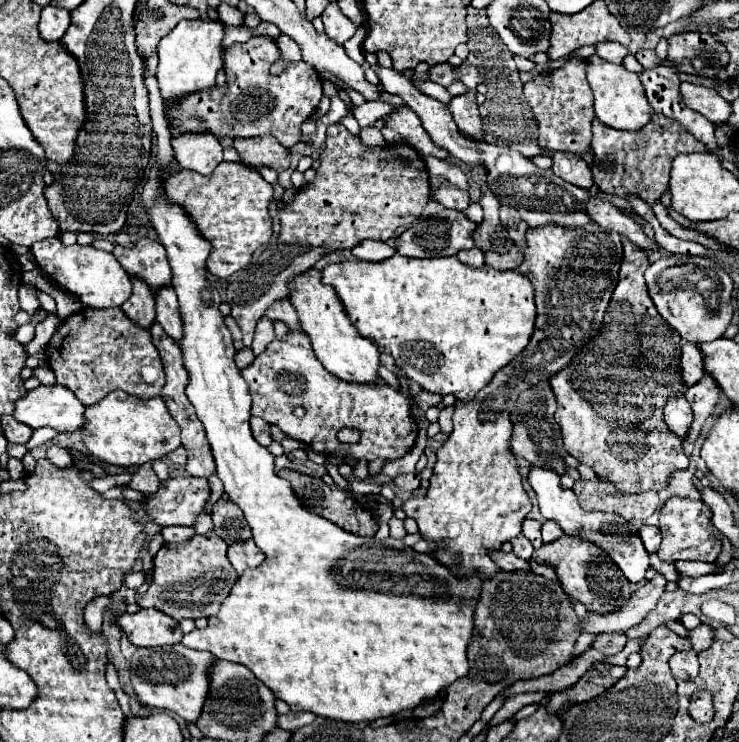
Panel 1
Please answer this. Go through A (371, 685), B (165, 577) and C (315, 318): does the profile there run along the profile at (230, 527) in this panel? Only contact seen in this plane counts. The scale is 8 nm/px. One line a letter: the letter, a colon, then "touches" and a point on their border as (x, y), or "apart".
A: touches (242, 512)
B: touches (220, 537)
C: apart

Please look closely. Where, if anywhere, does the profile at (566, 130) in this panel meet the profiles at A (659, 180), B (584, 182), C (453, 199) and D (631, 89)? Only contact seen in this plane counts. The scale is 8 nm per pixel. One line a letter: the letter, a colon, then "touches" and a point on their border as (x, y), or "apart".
A: touches (591, 135)
B: touches (565, 152)
C: apart
D: touches (590, 88)

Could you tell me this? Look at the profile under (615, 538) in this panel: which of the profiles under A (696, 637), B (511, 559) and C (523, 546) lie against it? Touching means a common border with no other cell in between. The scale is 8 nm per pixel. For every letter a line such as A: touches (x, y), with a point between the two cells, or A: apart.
A: apart
B: apart
C: apart

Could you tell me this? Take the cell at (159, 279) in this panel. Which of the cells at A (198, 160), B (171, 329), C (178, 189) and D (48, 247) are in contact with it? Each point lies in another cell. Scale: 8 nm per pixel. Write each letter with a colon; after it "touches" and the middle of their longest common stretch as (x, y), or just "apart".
A: apart
B: touches (162, 287)
C: apart
D: touches (121, 265)

